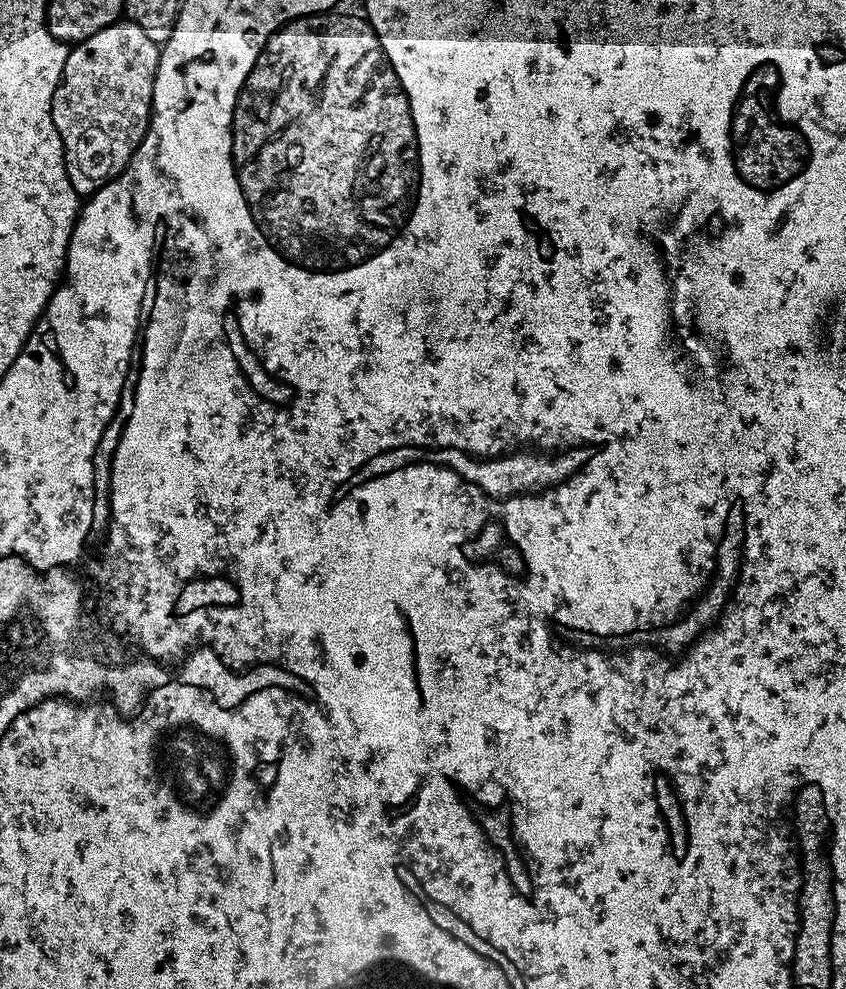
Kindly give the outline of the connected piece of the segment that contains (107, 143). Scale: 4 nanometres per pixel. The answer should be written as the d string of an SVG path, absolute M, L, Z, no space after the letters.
M121 18L98 30L98 34L90 34L69 51L62 78L54 90L52 117L62 138L64 163L70 169L74 190L81 197L91 197L114 179L130 162L134 150L138 150L148 123L152 121L152 95L160 65L160 49L161 45L150 42L149 36L139 26L134 26L134 22Z

